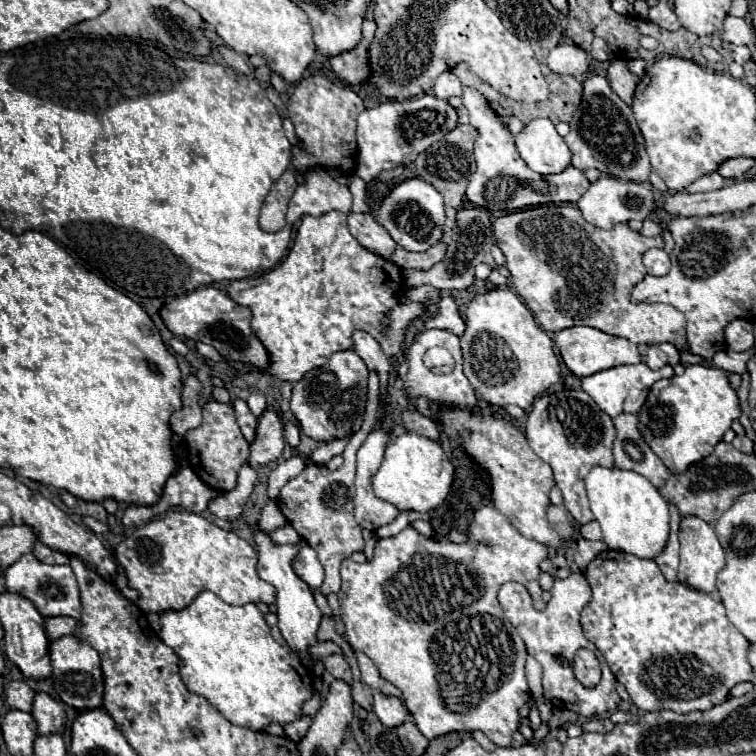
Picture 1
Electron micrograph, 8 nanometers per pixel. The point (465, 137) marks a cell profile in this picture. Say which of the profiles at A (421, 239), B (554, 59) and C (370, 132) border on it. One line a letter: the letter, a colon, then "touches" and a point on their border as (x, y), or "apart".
A: touches (436, 190)
B: apart
C: touches (434, 143)

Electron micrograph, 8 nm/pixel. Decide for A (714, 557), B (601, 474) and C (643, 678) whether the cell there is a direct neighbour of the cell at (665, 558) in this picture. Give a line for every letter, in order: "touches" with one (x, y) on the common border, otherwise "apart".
A: touches (679, 548)
B: touches (669, 532)
C: touches (662, 573)

